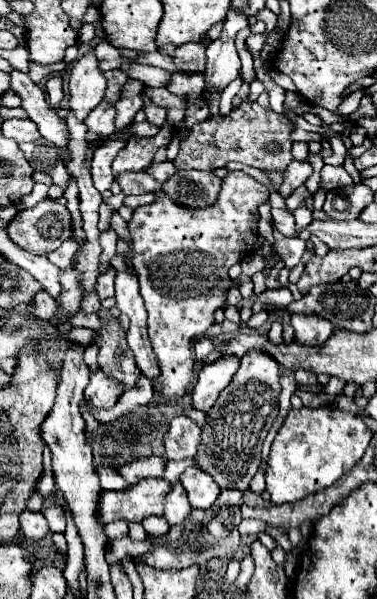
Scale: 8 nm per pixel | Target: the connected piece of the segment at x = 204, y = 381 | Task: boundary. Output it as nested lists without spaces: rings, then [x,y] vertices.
[[[221,356],[219,360],[205,364],[197,376],[197,384],[193,388],[193,396],[191,402],[197,410],[207,412],[213,402],[217,400],[219,392],[231,382],[235,370],[239,366],[239,358],[231,358],[231,356]]]

